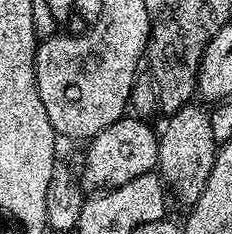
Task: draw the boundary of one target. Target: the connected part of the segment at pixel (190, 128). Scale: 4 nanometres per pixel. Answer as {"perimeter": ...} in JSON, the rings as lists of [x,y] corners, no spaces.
{"perimeter":[[[184,106],[175,115],[169,116],[165,120],[166,128],[158,135],[157,174],[161,175],[173,202],[175,199],[183,203],[186,209],[200,201],[200,193],[204,193],[204,185],[208,185],[208,173],[212,173],[216,154],[210,112],[205,106],[194,106]]]}

